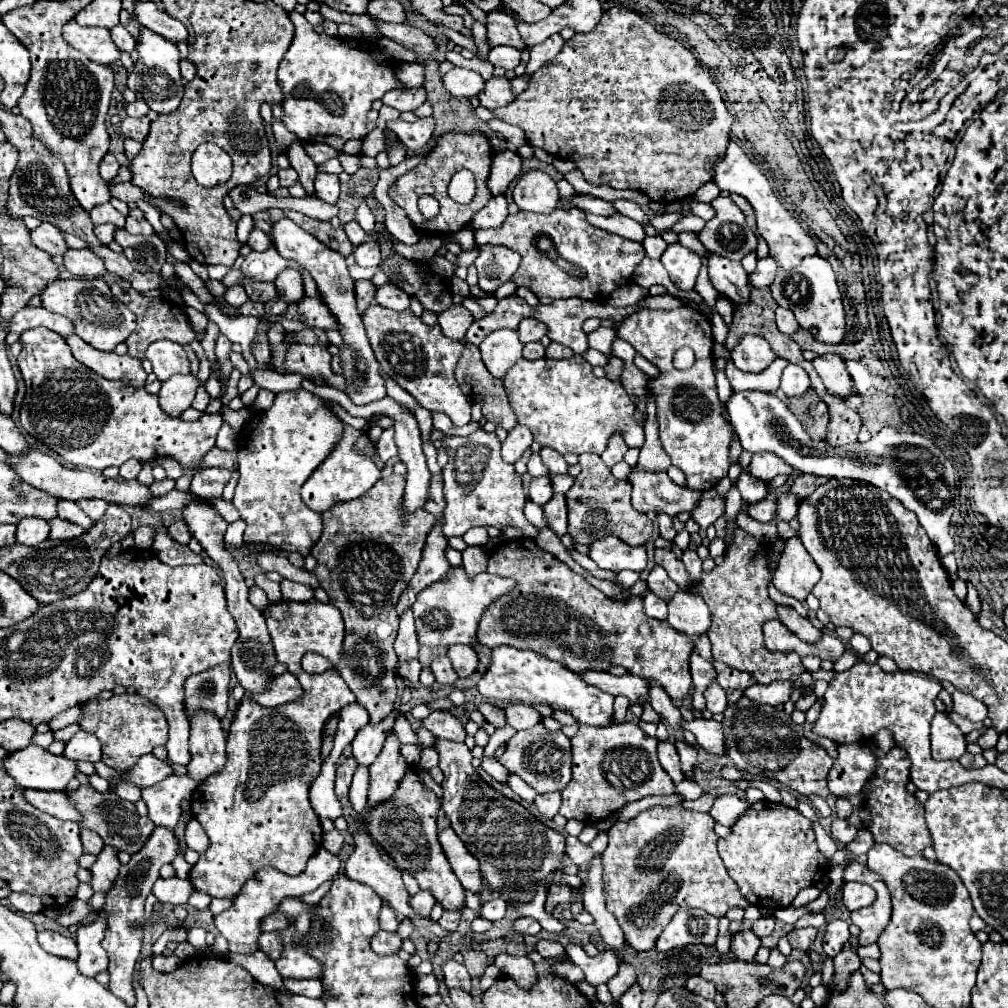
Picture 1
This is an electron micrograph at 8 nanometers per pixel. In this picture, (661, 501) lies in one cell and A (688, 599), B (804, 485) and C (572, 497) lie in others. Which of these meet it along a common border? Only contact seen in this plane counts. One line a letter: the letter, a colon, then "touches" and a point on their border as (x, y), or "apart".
A: apart
B: apart
C: touches (630, 498)

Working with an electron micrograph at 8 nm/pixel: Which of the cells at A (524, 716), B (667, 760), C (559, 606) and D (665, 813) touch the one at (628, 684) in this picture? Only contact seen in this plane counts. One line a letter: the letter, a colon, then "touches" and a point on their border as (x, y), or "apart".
A: apart
B: apart
C: touches (639, 676)
D: apart

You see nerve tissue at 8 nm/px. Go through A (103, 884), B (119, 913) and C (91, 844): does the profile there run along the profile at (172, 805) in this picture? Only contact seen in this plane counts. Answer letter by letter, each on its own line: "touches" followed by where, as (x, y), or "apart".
A: apart
B: touches (164, 827)
C: apart

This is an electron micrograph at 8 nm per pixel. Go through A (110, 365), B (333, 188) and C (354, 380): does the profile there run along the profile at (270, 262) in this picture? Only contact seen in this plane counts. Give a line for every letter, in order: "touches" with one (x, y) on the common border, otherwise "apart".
A: apart
B: apart
C: touches (288, 259)

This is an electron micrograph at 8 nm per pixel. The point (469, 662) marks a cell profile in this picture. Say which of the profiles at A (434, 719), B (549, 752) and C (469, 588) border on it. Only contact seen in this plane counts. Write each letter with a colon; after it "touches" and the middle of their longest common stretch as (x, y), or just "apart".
A: apart
B: apart
C: touches (459, 643)

